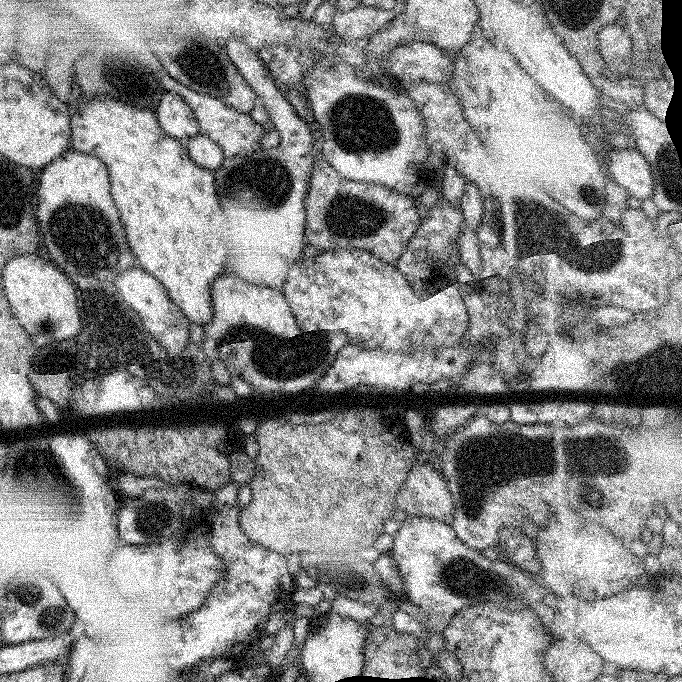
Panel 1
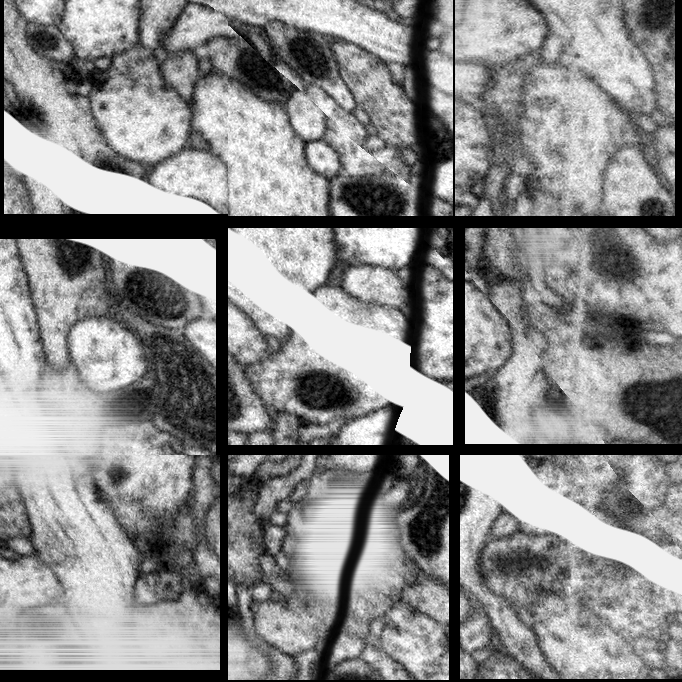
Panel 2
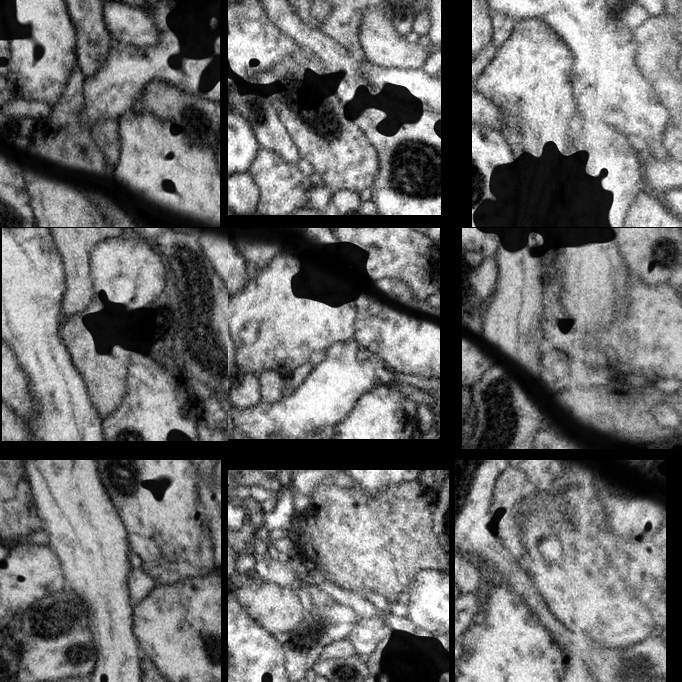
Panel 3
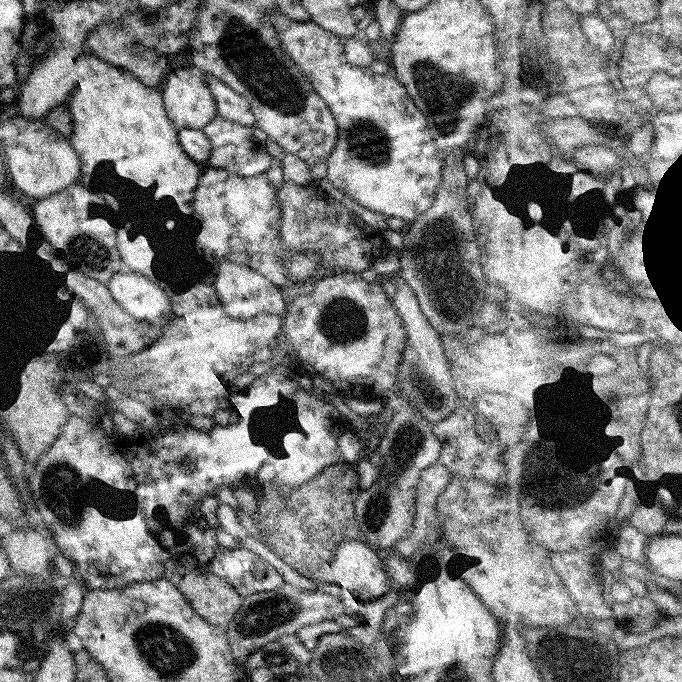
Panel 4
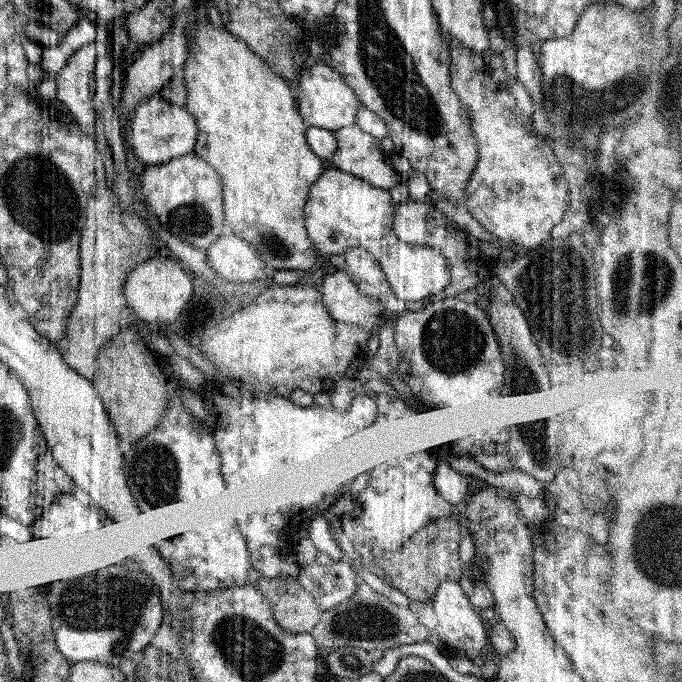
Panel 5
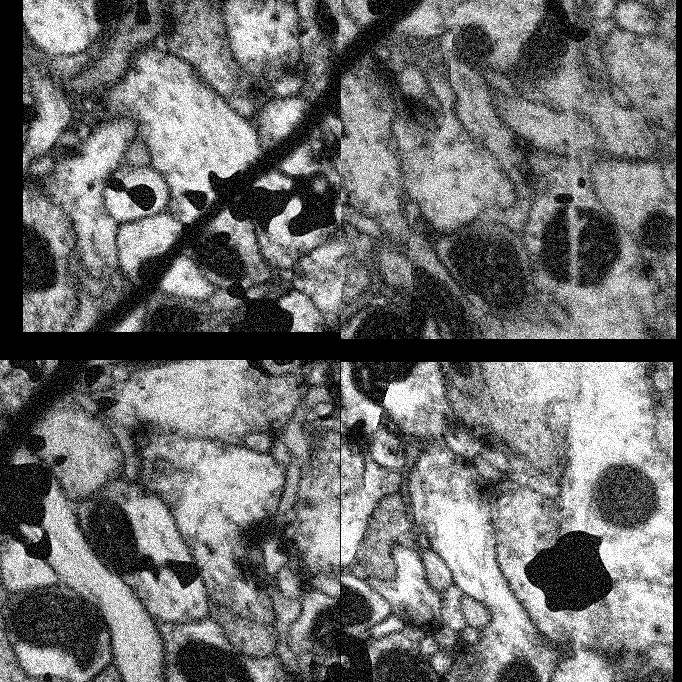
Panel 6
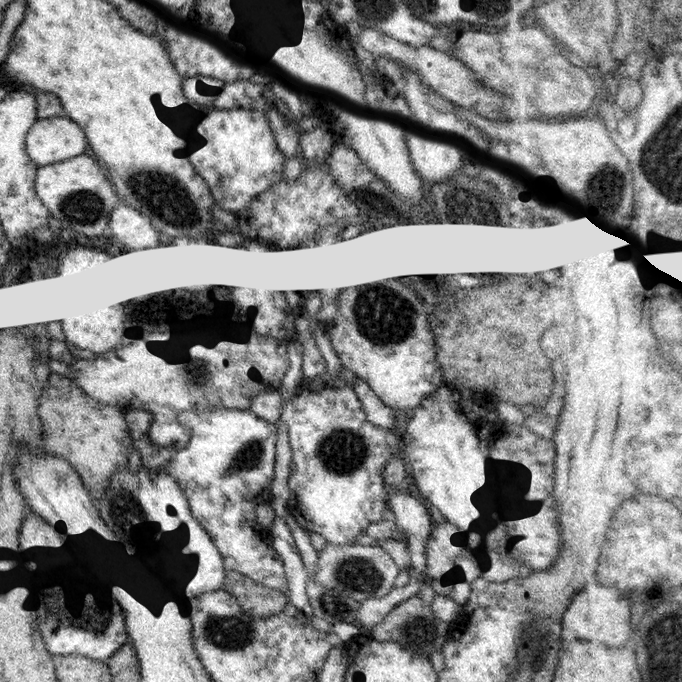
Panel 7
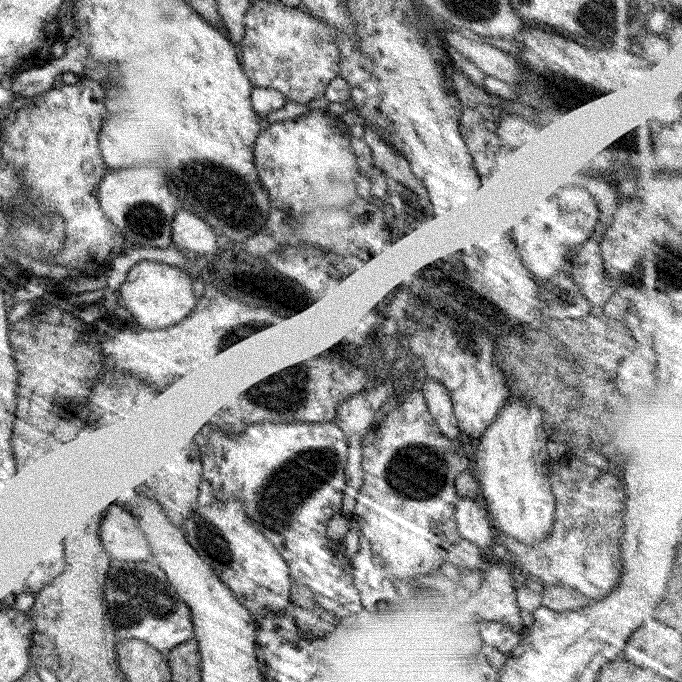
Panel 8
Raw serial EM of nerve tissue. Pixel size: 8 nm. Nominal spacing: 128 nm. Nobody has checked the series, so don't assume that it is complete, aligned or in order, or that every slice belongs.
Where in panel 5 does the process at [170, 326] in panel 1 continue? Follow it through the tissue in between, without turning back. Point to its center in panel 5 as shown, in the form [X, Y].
[239, 262]

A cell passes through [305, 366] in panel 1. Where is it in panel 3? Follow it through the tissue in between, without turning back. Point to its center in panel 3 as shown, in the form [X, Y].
[275, 320]

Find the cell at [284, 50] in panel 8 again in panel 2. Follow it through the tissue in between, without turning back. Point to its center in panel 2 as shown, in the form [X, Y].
[307, 113]

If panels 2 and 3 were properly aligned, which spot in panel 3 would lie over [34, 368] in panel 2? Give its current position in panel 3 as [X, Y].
[58, 290]

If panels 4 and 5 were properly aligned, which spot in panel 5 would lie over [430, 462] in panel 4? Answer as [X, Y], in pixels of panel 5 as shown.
[538, 522]

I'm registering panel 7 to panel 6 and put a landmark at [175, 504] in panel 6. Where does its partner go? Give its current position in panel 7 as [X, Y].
[183, 472]

